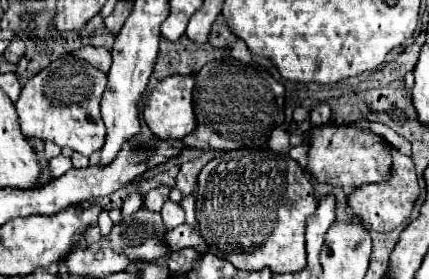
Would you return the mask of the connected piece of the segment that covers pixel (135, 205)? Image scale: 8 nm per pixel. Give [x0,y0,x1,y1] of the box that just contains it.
[123,193,143,217]

